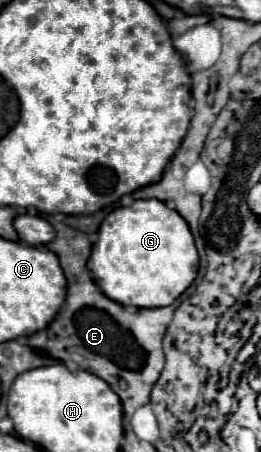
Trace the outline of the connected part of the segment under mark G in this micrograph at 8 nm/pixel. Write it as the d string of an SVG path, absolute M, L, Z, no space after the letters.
M138 199L132 203L132 207L118 207L106 215L98 231L98 241L92 247L88 269L94 283L108 299L120 305L156 309L172 305L174 299L192 285L198 275L198 251L188 223L174 209L168 209L158 199Z

